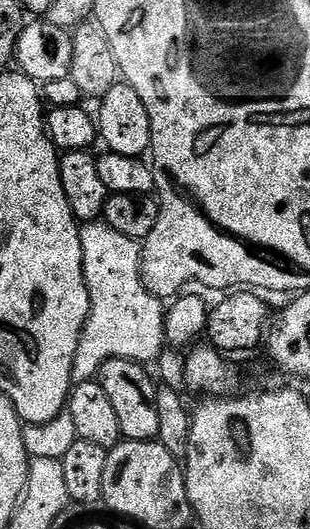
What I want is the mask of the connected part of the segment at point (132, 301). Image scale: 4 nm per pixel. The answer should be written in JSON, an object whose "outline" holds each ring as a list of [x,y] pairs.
{"outline":[[[103,220],[86,223],[79,235],[91,311],[73,356],[71,381],[75,384],[92,381],[99,369],[114,358],[154,363],[165,345],[165,306],[143,283],[140,243],[123,236]]]}

